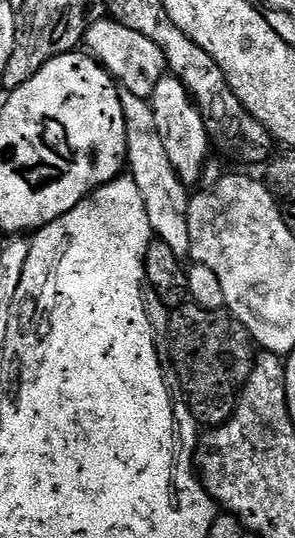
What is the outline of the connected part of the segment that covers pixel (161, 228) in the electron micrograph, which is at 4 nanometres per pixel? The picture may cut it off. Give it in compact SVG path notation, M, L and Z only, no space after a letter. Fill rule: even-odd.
M123 98L125 125L127 126L128 154L126 163L130 175L140 188L148 207L156 231L162 243L171 247L182 259L188 259L189 250L193 248L193 236L189 234L189 224L185 216L189 206L188 189L177 175L172 160L169 158L164 139L150 140L155 134L154 109L141 98Z

